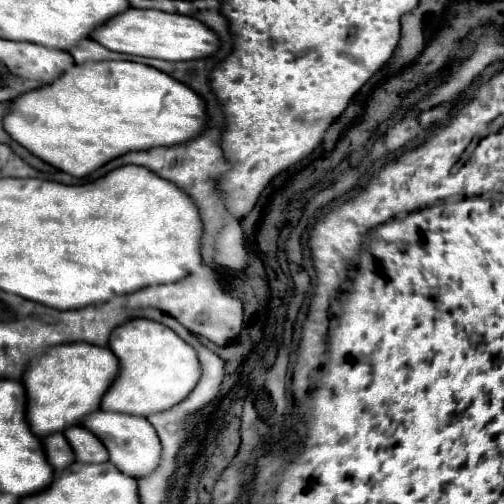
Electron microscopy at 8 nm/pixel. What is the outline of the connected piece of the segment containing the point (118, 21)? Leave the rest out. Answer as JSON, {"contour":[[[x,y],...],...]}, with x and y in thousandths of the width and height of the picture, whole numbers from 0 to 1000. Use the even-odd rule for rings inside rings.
{"contour":[[[256,16],[252,24],[228,32],[224,40],[216,40],[200,56],[192,56],[181,75],[224,103],[288,111],[288,115],[315,115],[315,119],[331,119],[331,123],[415,115],[438,91],[435,71],[419,56],[411,56],[403,44],[395,44],[379,32],[331,28],[331,24],[312,24],[312,20],[272,20],[272,16]]]}

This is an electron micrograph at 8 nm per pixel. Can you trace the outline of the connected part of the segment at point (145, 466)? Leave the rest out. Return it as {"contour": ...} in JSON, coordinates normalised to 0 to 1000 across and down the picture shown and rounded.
{"contour":[[[192,813],[185,825],[173,825],[165,833],[165,845],[181,853],[216,893],[216,913],[252,944],[276,952],[276,944],[300,944],[308,929],[315,925],[319,913],[319,877],[308,857],[308,849],[292,837],[292,829],[276,825],[252,825],[252,821],[232,821],[232,817],[204,817]]]}

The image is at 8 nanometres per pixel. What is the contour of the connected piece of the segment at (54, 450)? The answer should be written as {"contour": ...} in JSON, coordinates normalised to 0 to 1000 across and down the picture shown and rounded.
{"contour":[[[125,861],[93,865],[93,873],[85,873],[85,881],[89,881],[93,913],[113,937],[121,937],[125,929],[137,929],[149,917],[149,901],[141,897],[141,885],[133,881],[133,869]]]}

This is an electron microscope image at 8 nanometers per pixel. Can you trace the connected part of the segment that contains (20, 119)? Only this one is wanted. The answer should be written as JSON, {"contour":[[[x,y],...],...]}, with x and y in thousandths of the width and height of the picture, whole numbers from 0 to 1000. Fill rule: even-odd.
{"contour":[[[208,119],[145,131],[105,167],[38,190],[34,198],[26,198],[22,222],[10,230],[6,250],[22,266],[22,274],[50,290],[62,306],[77,310],[81,317],[125,341],[165,353],[212,325],[216,317],[252,302],[367,286],[403,266],[403,254],[411,254],[411,238],[415,230],[407,198],[371,167],[288,127],[252,119]]]}

